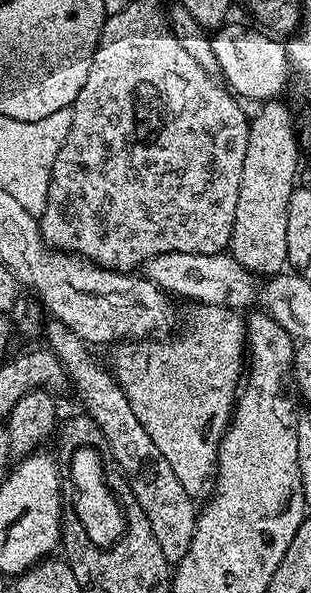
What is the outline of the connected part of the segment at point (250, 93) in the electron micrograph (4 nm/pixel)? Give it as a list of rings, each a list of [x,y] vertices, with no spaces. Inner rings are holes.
[[[226,22],[225,26],[216,28],[211,35],[218,70],[222,76],[225,74],[224,82],[229,90],[242,100],[276,100],[280,96],[277,94],[288,85],[289,79],[291,80],[286,44],[256,26],[245,28],[233,22]]]

